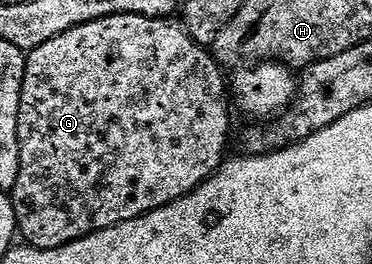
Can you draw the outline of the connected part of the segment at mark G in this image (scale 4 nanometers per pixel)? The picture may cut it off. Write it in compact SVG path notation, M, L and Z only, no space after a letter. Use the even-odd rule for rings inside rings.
M106 16L88 24L77 26L41 46L30 49L27 56L27 69L21 90L21 110L19 111L19 211L27 212L27 216L39 216L39 220L23 220L18 228L27 228L27 235L22 238L32 248L64 248L83 235L100 232L121 224L124 220L132 220L144 216L188 196L199 187L212 172L220 168L225 159L223 151L227 148L227 135L231 132L231 120L223 109L223 100L215 96L215 84L211 81L211 64L213 60L207 56L202 47L196 44L178 23L170 19L150 20L144 16Z

